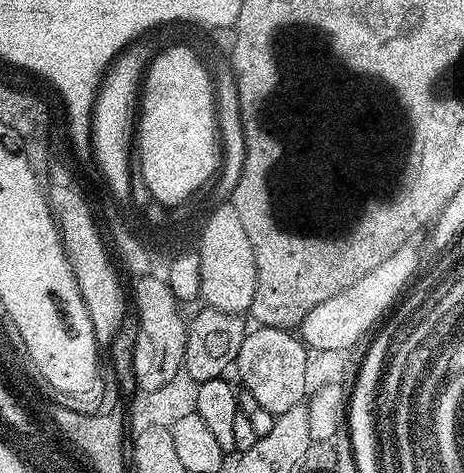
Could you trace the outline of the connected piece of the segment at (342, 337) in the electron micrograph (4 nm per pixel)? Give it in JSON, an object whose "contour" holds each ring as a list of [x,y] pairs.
{"contour":[[[386,256],[386,260],[382,260],[378,268],[366,272],[362,280],[350,284],[350,288],[340,294],[330,296],[330,300],[322,300],[322,304],[310,308],[298,327],[299,337],[312,352],[321,350],[324,354],[336,354],[339,350],[350,349],[364,333],[367,335],[381,321],[379,318],[383,316],[384,309],[399,296],[400,289],[413,280],[416,273],[412,262],[396,262],[396,258]]]}

